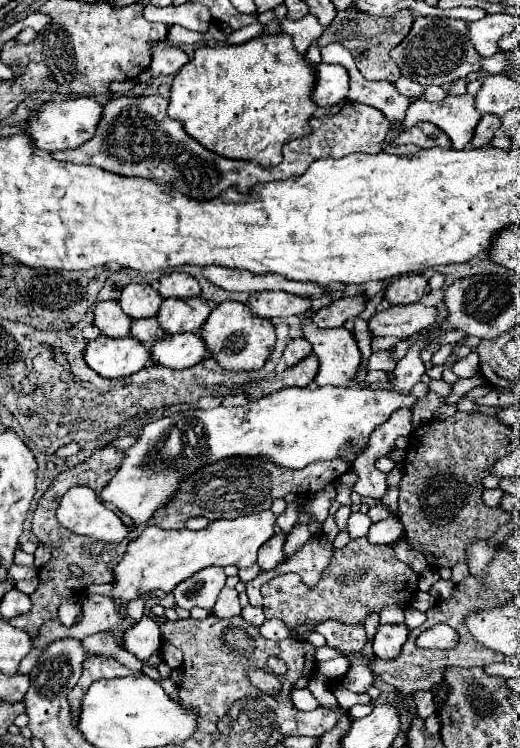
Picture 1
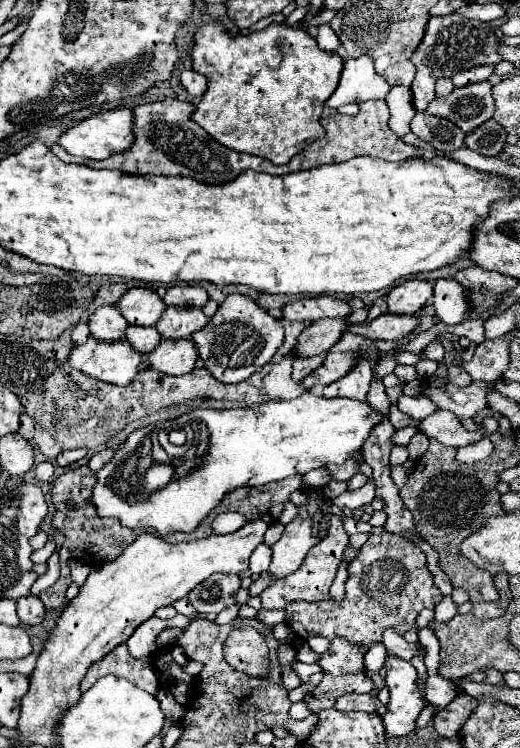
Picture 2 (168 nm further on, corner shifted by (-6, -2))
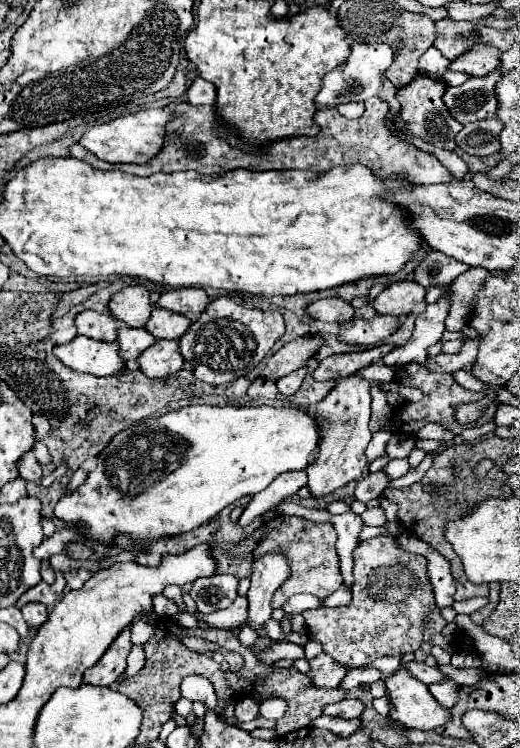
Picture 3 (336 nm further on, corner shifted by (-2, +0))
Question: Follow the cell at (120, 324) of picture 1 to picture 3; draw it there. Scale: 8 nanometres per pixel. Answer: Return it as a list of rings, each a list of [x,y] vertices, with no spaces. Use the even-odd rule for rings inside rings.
[[[104,309],[104,311],[82,311],[76,315],[76,329],[78,335],[98,339],[98,341],[116,341],[116,319],[114,315]]]

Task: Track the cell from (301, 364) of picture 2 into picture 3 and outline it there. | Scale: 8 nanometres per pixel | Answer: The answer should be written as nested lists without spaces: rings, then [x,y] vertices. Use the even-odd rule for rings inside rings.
[[[300,367],[300,369],[292,371],[290,375],[286,375],[286,377],[278,379],[278,381],[276,381],[276,385],[278,385],[280,393],[284,393],[284,395],[292,395],[292,393],[296,393],[296,391],[300,389],[302,379],[304,379],[304,375],[306,375],[306,373],[308,373],[308,369],[306,369],[306,367]]]

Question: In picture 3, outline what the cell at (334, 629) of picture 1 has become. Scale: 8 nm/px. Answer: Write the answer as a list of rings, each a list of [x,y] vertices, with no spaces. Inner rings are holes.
[[[322,653],[314,659],[310,659],[310,673],[308,677],[314,681],[318,687],[336,687],[346,675],[346,667],[334,661],[330,655]]]

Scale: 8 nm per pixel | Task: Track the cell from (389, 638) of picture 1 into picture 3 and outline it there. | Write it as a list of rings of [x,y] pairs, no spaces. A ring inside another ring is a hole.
[[[406,653],[400,657],[400,669],[394,671],[392,675],[384,677],[384,683],[386,683],[386,695],[388,695],[388,701],[390,701],[390,719],[408,727],[408,729],[436,729],[440,725],[444,725],[448,719],[450,719],[450,711],[448,709],[440,709],[440,705],[436,703],[436,699],[430,695],[428,687],[418,681],[416,677],[410,675],[410,671],[406,669],[406,663],[410,663],[414,659],[412,653]]]

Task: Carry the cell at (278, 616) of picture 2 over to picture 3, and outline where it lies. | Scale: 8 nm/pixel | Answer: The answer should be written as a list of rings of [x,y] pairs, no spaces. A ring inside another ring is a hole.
[[[294,595],[294,597],[290,597],[290,601],[284,603],[282,609],[286,615],[290,615],[290,613],[302,613],[312,607],[322,607],[322,599],[318,599],[314,595]]]

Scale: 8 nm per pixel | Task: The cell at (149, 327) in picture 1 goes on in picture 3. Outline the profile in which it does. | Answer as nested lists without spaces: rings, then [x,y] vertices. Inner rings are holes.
[[[120,327],[118,329],[118,345],[120,345],[120,357],[124,361],[128,359],[136,359],[142,355],[144,349],[148,349],[150,345],[154,345],[154,335],[150,335],[144,327],[134,329],[134,327]]]

